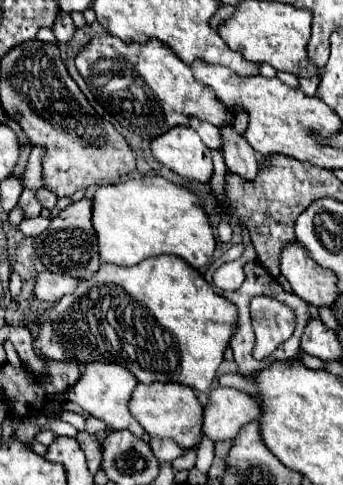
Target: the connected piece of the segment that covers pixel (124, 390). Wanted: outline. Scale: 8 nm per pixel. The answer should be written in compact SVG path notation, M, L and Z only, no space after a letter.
M93 361L87 363L81 371L81 377L77 381L75 387L71 387L67 401L77 403L85 413L105 421L107 425L111 425L113 429L121 431L121 429L129 429L133 435L143 437L143 427L139 425L139 421L129 413L129 399L131 393L137 385L137 379L131 375L129 369L117 365L117 363L101 363L101 361Z

